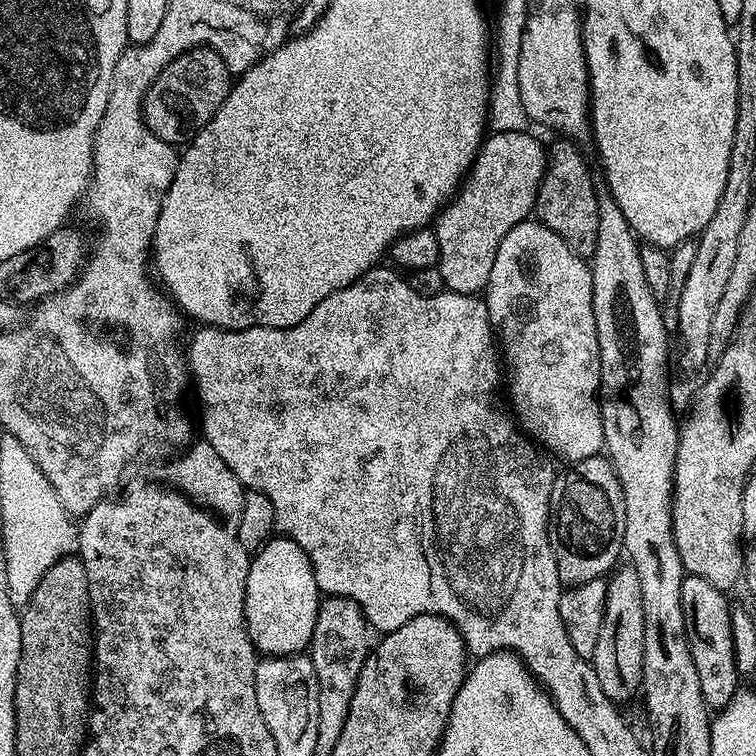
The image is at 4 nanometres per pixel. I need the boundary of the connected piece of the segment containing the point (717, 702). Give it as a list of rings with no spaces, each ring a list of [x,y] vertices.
[[[685,575],[682,582],[682,618],[686,622],[690,658],[694,658],[694,670],[698,670],[698,686],[702,686],[702,698],[712,710],[727,706],[742,684],[734,662],[734,608],[728,605],[728,598],[725,592],[718,590],[718,586],[710,586],[710,582],[697,576]]]

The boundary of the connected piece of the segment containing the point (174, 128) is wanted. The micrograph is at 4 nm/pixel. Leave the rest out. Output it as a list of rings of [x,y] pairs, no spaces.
[[[191,48],[178,54],[146,90],[144,121],[148,129],[162,142],[173,146],[187,145],[218,114],[222,102],[232,92],[234,74],[226,66],[222,54],[212,48]]]

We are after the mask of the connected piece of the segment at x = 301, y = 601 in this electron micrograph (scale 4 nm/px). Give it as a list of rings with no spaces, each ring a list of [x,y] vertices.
[[[280,534],[251,557],[246,578],[246,626],[257,653],[294,656],[309,647],[322,593],[306,550],[289,536]]]

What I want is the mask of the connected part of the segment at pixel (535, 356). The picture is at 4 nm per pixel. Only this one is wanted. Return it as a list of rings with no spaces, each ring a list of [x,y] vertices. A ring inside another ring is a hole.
[[[529,218],[514,226],[514,230],[502,238],[502,246],[498,246],[494,270],[490,270],[490,282],[482,299],[488,305],[492,330],[502,349],[502,360],[506,365],[506,392],[508,388],[512,395],[511,411],[519,427],[537,445],[547,449],[553,457],[561,456],[564,462],[601,455],[604,427],[599,398],[600,347],[592,305],[592,269],[586,260],[572,252],[554,230],[548,229],[536,218]]]

